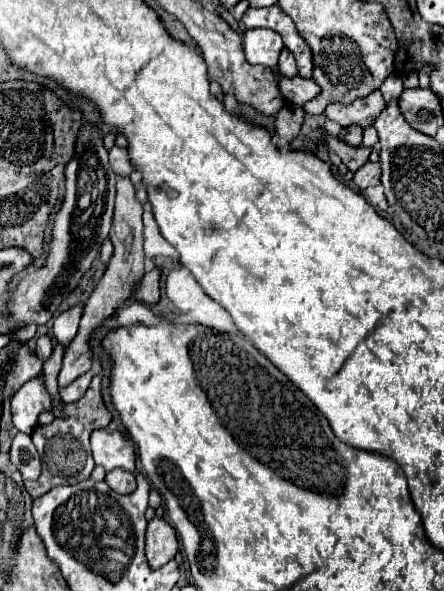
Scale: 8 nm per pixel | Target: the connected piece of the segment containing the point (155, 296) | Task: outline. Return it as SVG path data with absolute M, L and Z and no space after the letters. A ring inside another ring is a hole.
M153 268L143 276L141 288L135 292L137 300L143 300L145 304L155 304L159 300L159 270Z

